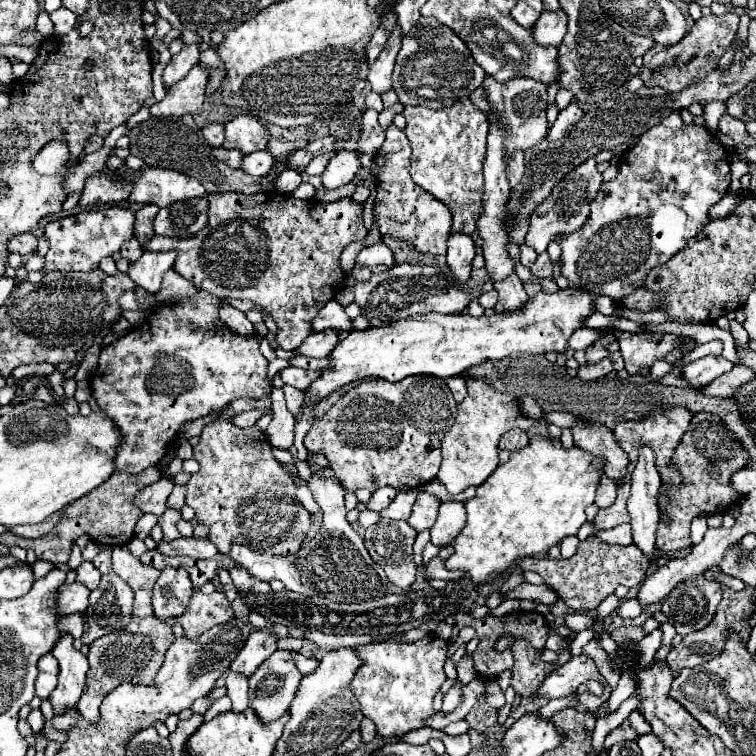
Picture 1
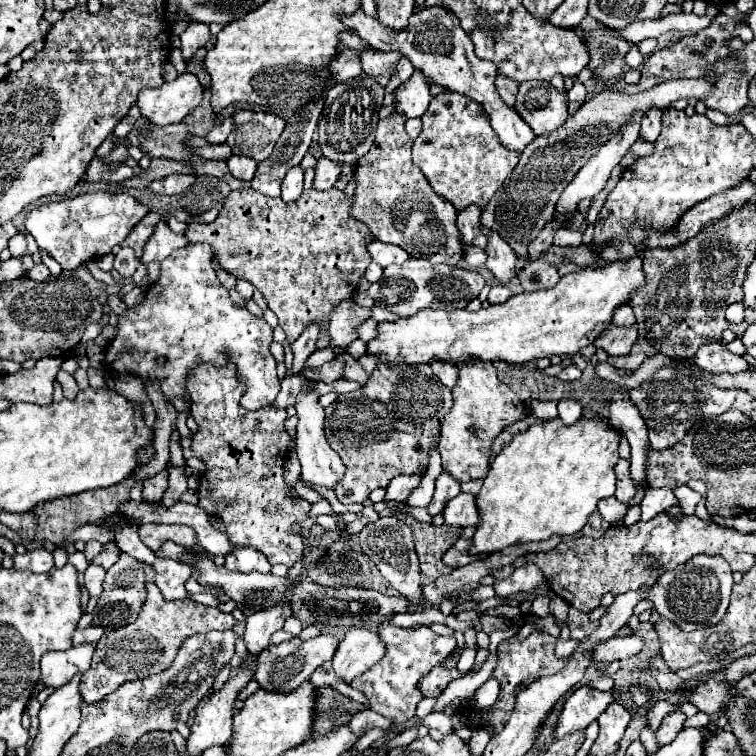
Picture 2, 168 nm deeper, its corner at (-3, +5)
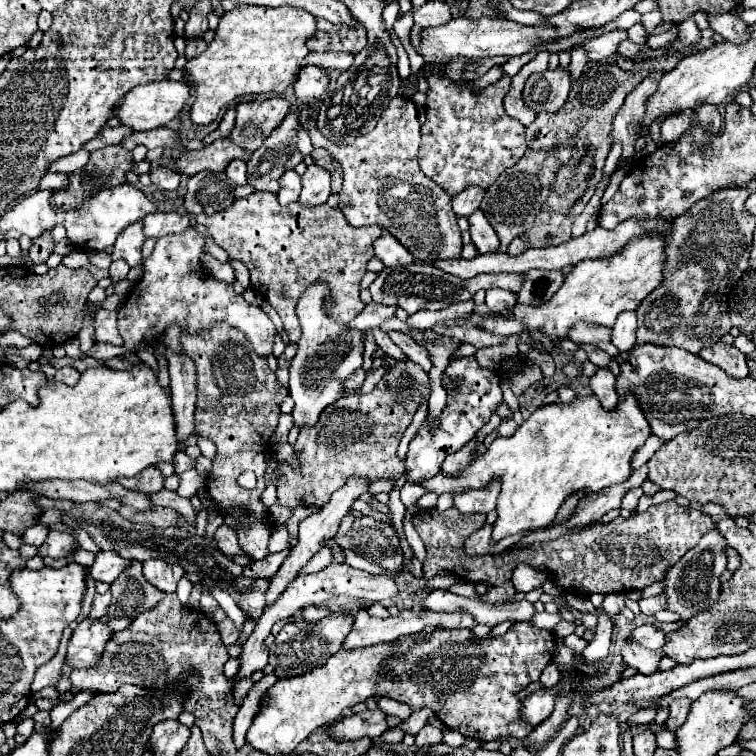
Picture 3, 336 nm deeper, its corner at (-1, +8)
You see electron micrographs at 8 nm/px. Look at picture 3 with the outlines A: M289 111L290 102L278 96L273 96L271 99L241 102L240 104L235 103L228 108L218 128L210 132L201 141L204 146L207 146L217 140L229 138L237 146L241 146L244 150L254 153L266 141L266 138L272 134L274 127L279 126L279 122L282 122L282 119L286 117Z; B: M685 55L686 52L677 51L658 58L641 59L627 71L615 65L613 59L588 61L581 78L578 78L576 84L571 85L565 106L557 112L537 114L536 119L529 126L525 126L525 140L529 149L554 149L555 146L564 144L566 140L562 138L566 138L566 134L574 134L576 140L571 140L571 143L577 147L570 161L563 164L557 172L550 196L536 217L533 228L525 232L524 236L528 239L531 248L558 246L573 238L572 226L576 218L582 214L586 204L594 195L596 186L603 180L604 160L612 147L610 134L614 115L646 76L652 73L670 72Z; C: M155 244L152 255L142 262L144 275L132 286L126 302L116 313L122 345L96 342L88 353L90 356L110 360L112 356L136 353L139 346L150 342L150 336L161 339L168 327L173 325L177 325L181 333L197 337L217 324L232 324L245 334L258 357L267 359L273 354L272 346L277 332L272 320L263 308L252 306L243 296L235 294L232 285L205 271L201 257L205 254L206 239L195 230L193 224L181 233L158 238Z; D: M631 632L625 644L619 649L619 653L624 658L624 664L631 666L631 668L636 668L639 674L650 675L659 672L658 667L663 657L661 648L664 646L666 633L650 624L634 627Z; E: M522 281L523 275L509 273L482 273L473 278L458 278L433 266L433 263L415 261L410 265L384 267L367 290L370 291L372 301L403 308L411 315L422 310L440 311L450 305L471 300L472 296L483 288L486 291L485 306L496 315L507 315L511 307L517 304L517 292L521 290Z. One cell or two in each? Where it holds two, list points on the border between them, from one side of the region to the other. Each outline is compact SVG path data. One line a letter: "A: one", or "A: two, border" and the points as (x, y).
A: two, border (234, 104), (234, 125), (230, 130), (229, 137)
B: one
C: one
D: two, border (628, 639), (648, 649), (660, 650)
E: two, border (486, 291), (491, 287), (504, 287), (516, 293)

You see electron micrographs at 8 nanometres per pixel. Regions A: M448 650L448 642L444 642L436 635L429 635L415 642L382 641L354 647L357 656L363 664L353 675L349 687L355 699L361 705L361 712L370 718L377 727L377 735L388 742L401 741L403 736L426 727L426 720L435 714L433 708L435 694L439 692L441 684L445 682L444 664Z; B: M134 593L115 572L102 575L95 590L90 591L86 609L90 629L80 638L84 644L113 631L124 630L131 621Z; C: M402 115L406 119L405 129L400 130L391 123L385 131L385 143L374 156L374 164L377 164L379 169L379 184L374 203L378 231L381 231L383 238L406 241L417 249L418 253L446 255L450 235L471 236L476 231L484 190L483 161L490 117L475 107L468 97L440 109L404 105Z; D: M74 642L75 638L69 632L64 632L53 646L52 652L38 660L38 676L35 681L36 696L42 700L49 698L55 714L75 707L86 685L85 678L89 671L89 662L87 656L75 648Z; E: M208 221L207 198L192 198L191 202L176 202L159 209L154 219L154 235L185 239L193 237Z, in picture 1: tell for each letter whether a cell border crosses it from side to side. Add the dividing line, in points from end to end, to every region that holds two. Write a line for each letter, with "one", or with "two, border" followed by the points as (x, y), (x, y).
A: one
B: one
C: two, border (404, 130), (411, 148), (409, 157), (410, 178), (436, 197), (450, 211), (450, 234)
D: two, border (52, 653), (57, 662), (58, 673), (56, 685), (50, 692), (49, 697)
E: one

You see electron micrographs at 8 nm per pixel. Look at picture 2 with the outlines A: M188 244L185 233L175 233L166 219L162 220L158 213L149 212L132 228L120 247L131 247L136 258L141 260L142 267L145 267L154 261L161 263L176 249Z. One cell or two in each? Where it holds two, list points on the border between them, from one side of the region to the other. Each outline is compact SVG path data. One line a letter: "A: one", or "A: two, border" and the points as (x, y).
A: two, border (161, 218), (155, 224), (151, 234), (143, 244), (141, 259)

